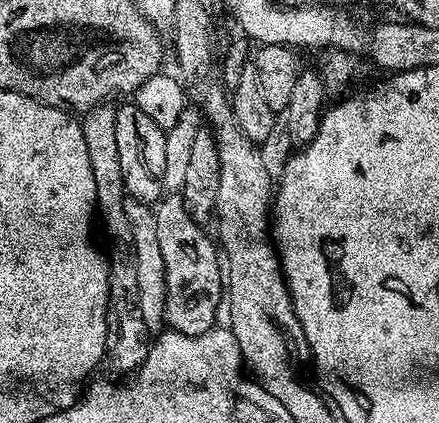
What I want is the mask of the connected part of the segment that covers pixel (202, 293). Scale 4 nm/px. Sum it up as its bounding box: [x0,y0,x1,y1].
[154,192,225,336]

